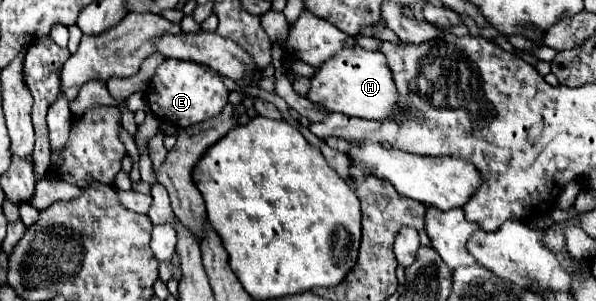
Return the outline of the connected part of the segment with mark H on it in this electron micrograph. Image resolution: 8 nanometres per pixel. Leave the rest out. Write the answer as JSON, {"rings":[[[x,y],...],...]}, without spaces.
{"rings":[[[343,47],[331,59],[327,59],[321,65],[319,73],[311,79],[307,99],[327,107],[329,113],[343,113],[349,117],[379,121],[395,113],[397,91],[383,53],[365,51],[361,47]]]}

